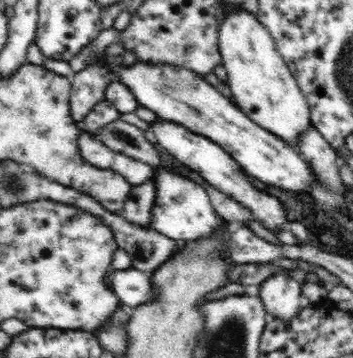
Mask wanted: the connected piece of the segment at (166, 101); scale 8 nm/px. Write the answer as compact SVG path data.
M137 60L132 66L126 66L121 61L114 62L112 63L112 72L119 83L130 89L130 93L134 95L141 106L156 113L160 119L184 126L193 134L216 142L223 150L232 155L232 158L248 175L254 176L266 184L272 184L276 188L284 188L284 190L292 190L292 192L300 194L308 193L310 190L310 186L314 182L312 169L308 162L304 161L304 157L298 152L298 149L287 144L282 138L271 134L268 130L262 129L246 114L243 114L230 98L222 96L217 88L208 84L205 78L194 71L162 63L150 63L150 61L144 63L144 61Z

